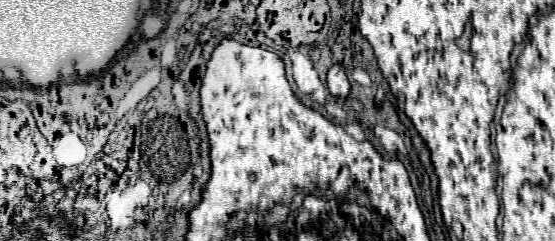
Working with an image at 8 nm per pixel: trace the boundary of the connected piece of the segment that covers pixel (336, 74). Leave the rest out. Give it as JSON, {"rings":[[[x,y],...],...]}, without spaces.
{"rings":[[[341,64],[331,66],[331,70],[327,72],[327,88],[329,88],[331,96],[335,96],[335,98],[345,98],[349,94],[351,84],[349,84],[349,78]]]}

